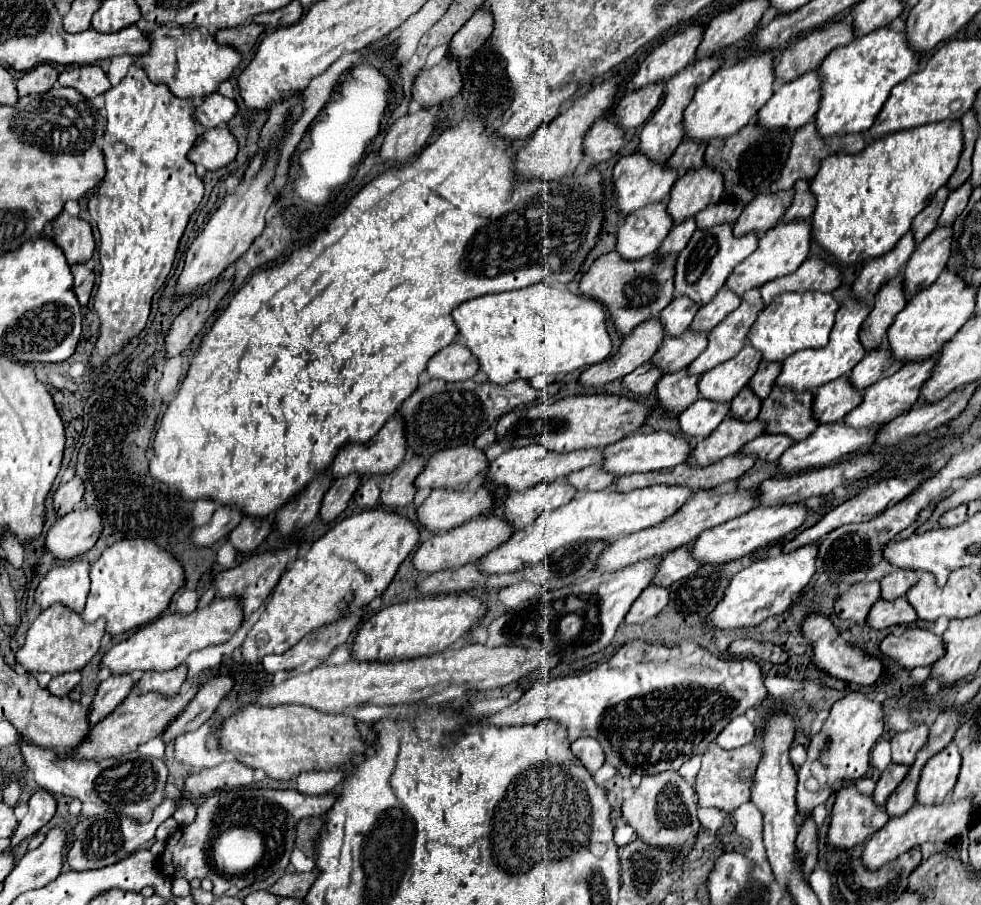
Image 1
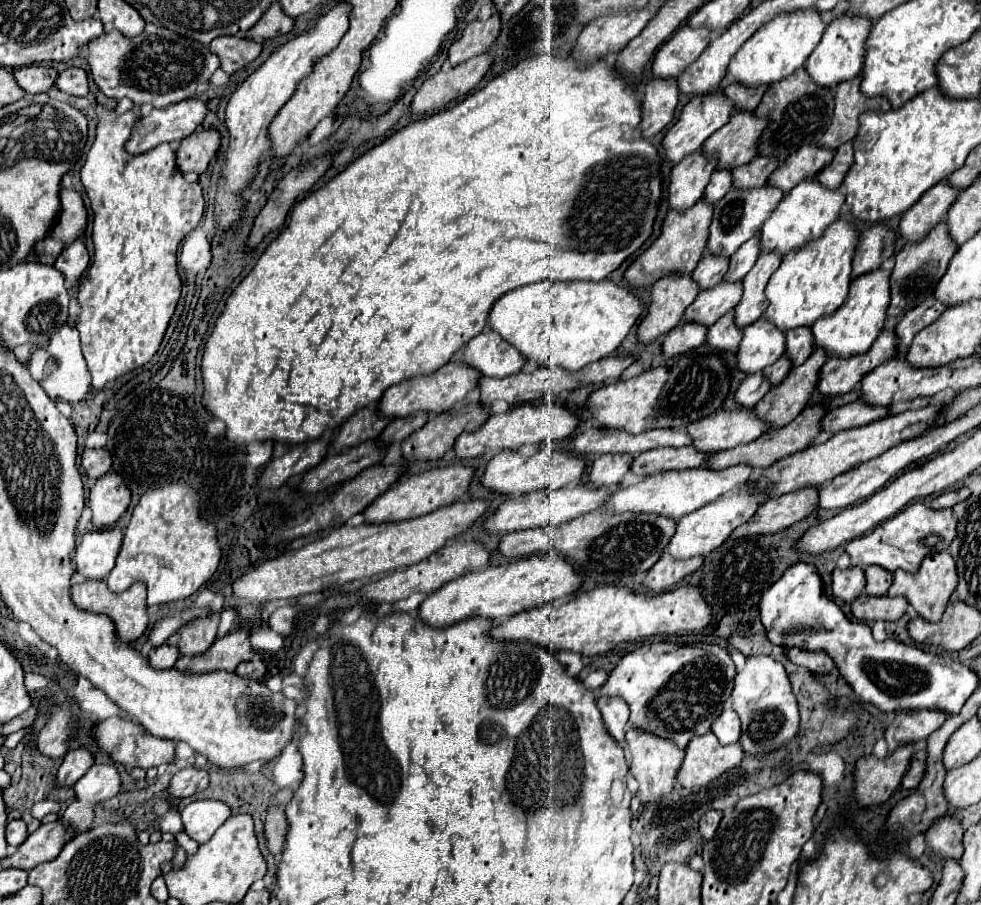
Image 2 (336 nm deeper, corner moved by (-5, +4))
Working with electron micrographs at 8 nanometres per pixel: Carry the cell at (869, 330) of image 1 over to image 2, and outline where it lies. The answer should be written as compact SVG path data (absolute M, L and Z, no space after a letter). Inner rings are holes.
M940 222L934 230L930 230L930 234L916 244L906 244L898 254L896 254L896 264L890 276L890 306L888 306L888 316L904 316L908 310L916 308L918 304L922 304L928 294L932 294L932 286L938 282L940 274L944 274L944 270L948 268L948 262L952 258L952 254L956 252L956 244L950 242L948 230L946 230L946 222Z

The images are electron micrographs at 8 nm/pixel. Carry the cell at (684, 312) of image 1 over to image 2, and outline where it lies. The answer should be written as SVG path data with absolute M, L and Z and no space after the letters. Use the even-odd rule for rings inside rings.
M704 254L692 272L692 280L700 290L710 290L712 286L718 286L722 282L726 270L728 262L724 262L724 258L708 258L708 254Z

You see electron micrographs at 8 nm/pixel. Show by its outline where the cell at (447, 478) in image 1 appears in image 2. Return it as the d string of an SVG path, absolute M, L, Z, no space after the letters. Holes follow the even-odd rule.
M544 404L544 406L518 406L504 414L492 414L486 424L476 432L464 432L454 442L454 454L458 460L476 458L486 452L498 452L498 450L518 450L526 444L538 444L544 440L562 440L574 434L578 426L576 416L572 416L568 410L556 406L556 404Z

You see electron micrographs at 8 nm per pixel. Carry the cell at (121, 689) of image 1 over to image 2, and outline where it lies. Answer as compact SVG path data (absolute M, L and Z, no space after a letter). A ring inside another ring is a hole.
M166 644L164 646L158 646L158 648L152 648L150 654L148 654L148 662L156 670L170 670L176 660L178 660L176 648L166 646Z

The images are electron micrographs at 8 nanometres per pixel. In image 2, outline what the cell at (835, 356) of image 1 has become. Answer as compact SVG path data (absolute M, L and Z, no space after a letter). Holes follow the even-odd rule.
M874 270L862 274L860 278L854 278L850 282L848 298L840 306L840 310L836 310L836 314L830 314L828 318L822 318L820 322L816 322L816 326L812 326L814 346L822 348L828 358L852 358L868 352L868 348L874 344L874 340L884 328L888 302L890 302L890 282L884 270Z

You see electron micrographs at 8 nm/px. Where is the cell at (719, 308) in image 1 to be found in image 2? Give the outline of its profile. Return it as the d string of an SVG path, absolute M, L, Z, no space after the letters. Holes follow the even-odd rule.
M750 238L748 242L744 242L744 246L740 246L740 250L736 254L732 254L724 280L740 282L750 272L750 268L756 264L758 256L760 256L758 238Z

